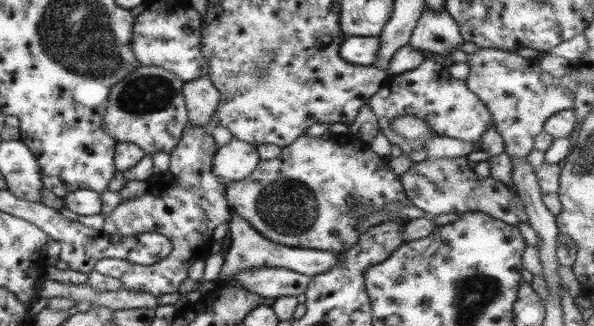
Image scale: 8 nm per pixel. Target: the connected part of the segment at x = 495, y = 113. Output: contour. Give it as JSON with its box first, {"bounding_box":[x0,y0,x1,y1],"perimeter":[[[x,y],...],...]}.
{"bounding_box":[465,48,573,160],"perimeter":[[[481,48],[467,55],[469,73],[465,87],[485,105],[492,124],[503,140],[504,152],[510,160],[526,157],[534,148],[534,137],[542,131],[545,120],[560,110],[569,110],[573,94],[555,84],[544,86],[539,80],[537,60],[529,60],[498,48]]]}

